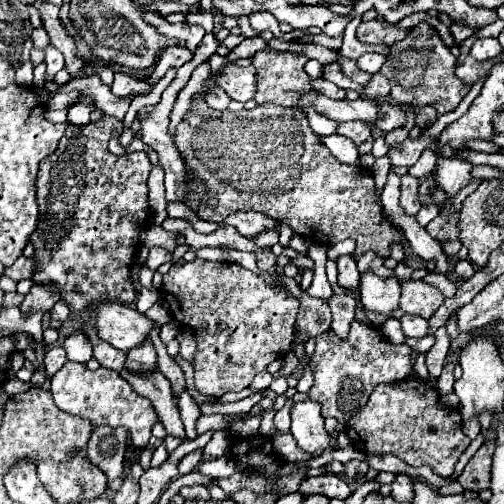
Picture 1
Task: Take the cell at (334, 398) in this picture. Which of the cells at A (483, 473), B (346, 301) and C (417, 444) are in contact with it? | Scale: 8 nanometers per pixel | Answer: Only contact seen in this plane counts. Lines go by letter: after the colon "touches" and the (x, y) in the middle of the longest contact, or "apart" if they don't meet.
A: apart
B: touches (342, 337)
C: touches (370, 395)

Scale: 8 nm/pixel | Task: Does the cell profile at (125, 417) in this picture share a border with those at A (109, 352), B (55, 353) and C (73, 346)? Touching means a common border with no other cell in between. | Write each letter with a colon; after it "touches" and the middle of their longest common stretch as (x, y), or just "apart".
A: touches (109, 369)
B: touches (59, 369)
C: touches (77, 361)

